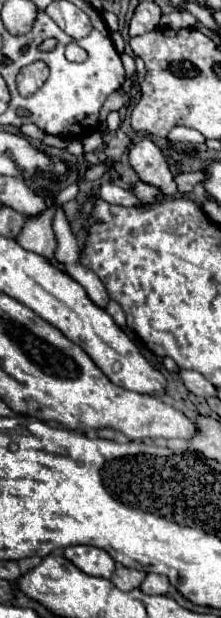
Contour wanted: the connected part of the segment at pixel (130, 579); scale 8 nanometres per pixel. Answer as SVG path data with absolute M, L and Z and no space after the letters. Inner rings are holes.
M117 564L115 572L113 572L113 576L111 576L111 582L113 582L119 590L129 592L129 590L139 588L141 582L145 580L145 576L147 576L147 574L141 572L141 570L131 570L131 568L125 568L125 566Z

